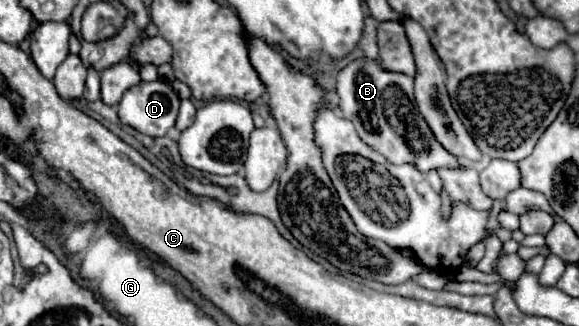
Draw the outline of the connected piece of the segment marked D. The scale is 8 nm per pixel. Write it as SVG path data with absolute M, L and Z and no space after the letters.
M155 80L155 82L141 82L133 88L129 88L117 108L117 114L121 118L123 124L147 134L147 136L165 136L169 132L169 128L173 128L177 112L179 112L179 96L173 90L171 84L163 82L163 80Z

